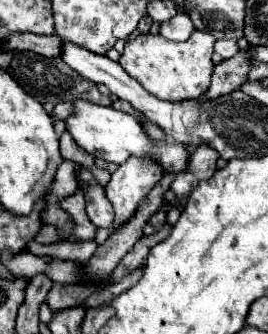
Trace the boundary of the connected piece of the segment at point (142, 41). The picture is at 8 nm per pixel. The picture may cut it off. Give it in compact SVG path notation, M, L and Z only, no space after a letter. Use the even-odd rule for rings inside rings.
M195 31L187 41L169 41L161 35L139 35L133 41L125 43L125 51L119 59L121 67L131 73L151 95L165 101L185 101L199 99L211 87L213 73L213 45L215 37L209 33Z

